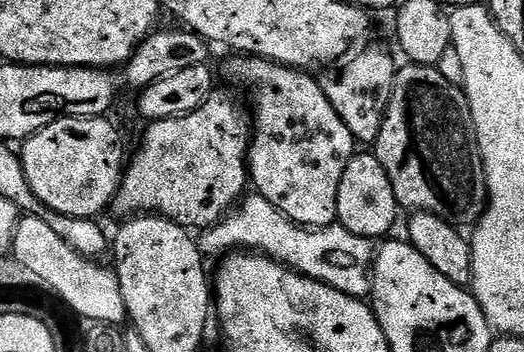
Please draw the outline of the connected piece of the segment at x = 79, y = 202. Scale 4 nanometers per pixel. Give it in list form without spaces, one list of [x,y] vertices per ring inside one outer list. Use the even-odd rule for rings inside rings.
[[[61,117],[58,121],[54,121],[51,125],[45,125],[39,133],[33,133],[31,137],[25,138],[20,145],[20,156],[22,158],[22,166],[24,167],[24,175],[28,179],[28,187],[32,191],[32,195],[36,195],[46,204],[52,211],[56,211],[60,215],[68,215],[69,217],[80,217],[83,219],[94,219],[111,208],[114,196],[118,194],[118,184],[122,182],[124,172],[124,157],[122,161],[122,137],[118,134],[116,126],[106,117]]]

